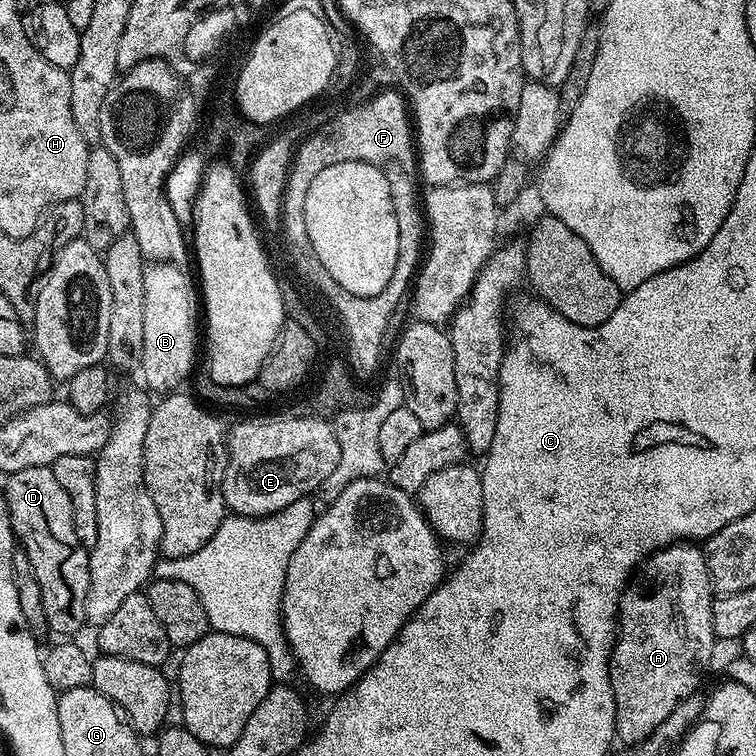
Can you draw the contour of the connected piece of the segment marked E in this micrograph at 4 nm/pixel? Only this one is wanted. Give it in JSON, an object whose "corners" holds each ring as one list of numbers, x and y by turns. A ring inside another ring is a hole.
{"corners":[[299,414,300,416,276,416,273,420,244,420,241,424,236,424,227,429,226,443,228,446,228,455,226,463,228,465,222,468,222,479,220,480,220,492,224,496,224,507,229,513,237,516,250,516,253,518,271,517,277,512,283,511,286,506,290,506,296,500,302,500,311,497,319,489,321,484,330,478,330,473,334,471,334,466,338,466,338,438,334,434,331,423,327,419,311,414]]}

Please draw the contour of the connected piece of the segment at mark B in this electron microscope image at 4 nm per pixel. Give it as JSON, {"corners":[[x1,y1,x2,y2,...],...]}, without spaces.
{"corners":[[155,262,149,263,144,269,144,291,143,301,143,333,142,333,142,354,140,355,139,367,144,368,144,380,153,388,154,391,160,392,159,394,168,394,173,390,181,387,180,383,187,378,192,372,192,363,196,360,196,312,198,316,198,288,190,277,184,273,185,269,176,264,158,264]]}

